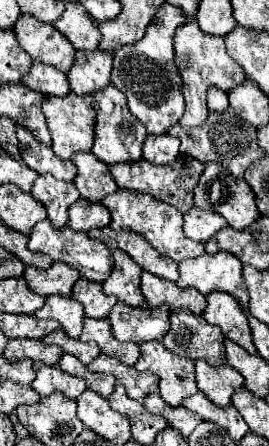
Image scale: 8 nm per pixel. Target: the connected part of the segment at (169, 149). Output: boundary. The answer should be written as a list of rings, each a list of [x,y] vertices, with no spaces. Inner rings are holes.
[[[148,135],[144,141],[146,161],[154,165],[168,165],[178,159],[178,139],[170,135]]]

